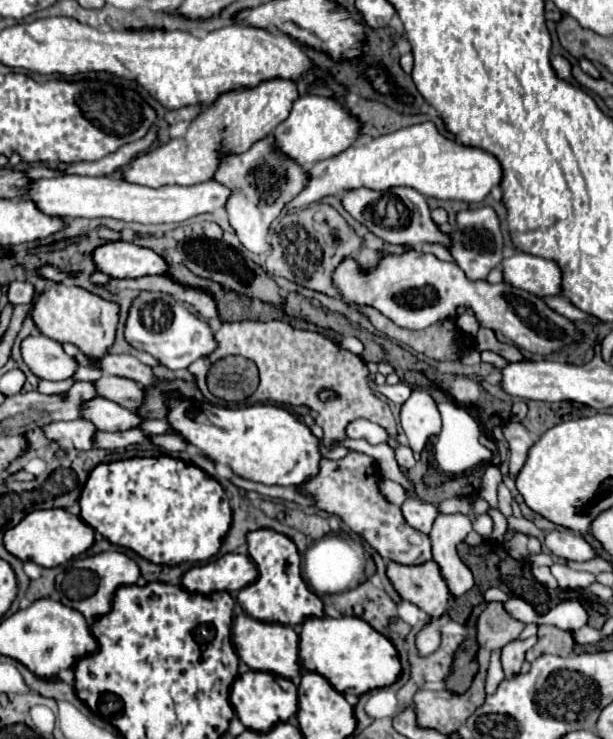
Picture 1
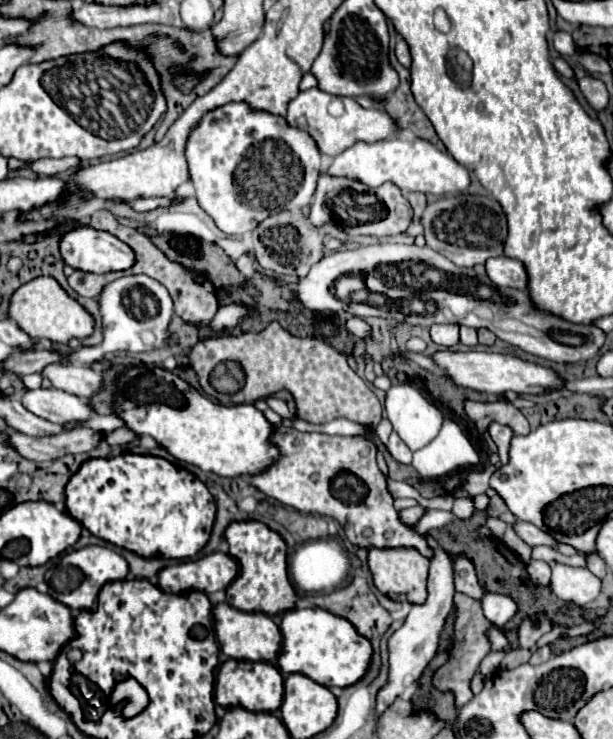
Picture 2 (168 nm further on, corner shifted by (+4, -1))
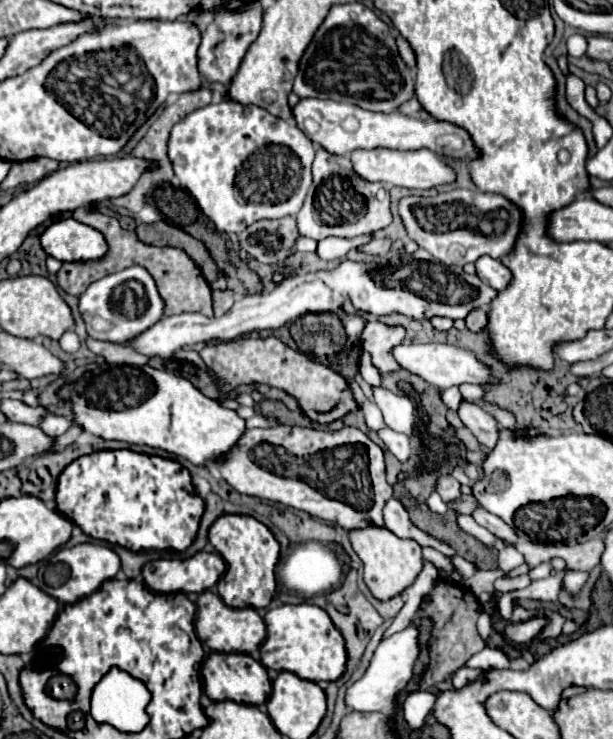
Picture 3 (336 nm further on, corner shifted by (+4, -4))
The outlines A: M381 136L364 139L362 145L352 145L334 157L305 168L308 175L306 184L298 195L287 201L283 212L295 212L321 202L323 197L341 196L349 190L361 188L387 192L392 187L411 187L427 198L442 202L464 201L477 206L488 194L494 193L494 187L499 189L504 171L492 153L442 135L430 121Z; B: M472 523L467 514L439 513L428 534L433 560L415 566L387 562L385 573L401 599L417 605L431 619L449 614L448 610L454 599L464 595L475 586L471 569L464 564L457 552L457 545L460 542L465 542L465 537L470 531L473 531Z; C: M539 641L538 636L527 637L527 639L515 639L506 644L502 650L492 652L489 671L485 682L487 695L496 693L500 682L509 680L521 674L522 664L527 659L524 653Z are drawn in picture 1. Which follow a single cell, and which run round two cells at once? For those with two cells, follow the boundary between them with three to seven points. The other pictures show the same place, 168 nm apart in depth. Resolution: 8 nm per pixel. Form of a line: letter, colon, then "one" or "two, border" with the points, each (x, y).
A: one
B: two, border (433, 559), (439, 566), (449, 591), (455, 597)
C: two, border (501, 650), (499, 660), (504, 679)

